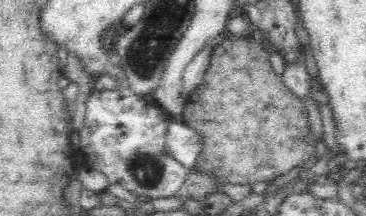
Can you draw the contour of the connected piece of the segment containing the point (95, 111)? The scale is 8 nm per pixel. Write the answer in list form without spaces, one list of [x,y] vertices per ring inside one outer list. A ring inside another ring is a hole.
[[[128,86],[103,91],[92,88],[86,104],[78,148],[84,152],[89,168],[103,172],[108,184],[120,184],[143,199],[175,196],[189,169],[166,151],[167,131],[174,117],[150,98],[136,95]]]

